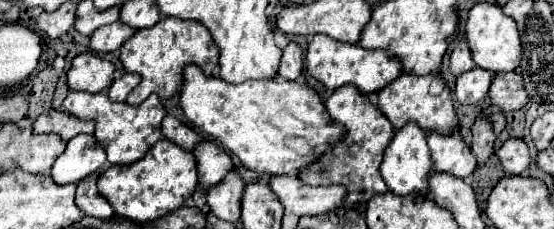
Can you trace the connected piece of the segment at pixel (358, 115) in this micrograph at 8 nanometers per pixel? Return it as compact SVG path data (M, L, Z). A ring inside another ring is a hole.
M352 84L338 88L326 100L326 110L334 122L344 126L344 136L324 154L314 158L308 166L304 166L298 178L308 186L344 186L344 206L356 208L360 204L366 204L374 194L382 194L388 190L386 182L380 176L380 158L384 154L384 146L388 146L388 142L392 140L394 128L390 120L368 100L368 96L360 94Z

